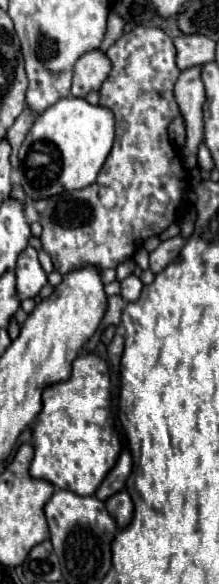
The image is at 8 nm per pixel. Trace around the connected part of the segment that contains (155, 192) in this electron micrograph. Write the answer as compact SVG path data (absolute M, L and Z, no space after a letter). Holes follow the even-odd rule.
M135 26L131 32L123 34L107 50L107 56L113 62L113 70L99 90L101 92L99 104L111 108L117 120L115 126L117 136L107 156L107 162L103 164L95 184L81 190L63 190L57 196L35 200L35 210L39 212L39 222L43 226L41 242L59 274L67 274L85 264L95 264L101 270L115 268L119 262L131 258L133 252L143 244L143 240L161 234L171 222L177 220L183 204L181 202L183 188L187 186L187 182L183 182L183 174L185 174L183 160L179 154L175 154L167 138L167 124L179 116L179 106L175 108L173 86L181 72L175 64L177 50L173 46L173 40L159 28ZM145 176L147 176L147 230L145 230L145 192L143 192Z

